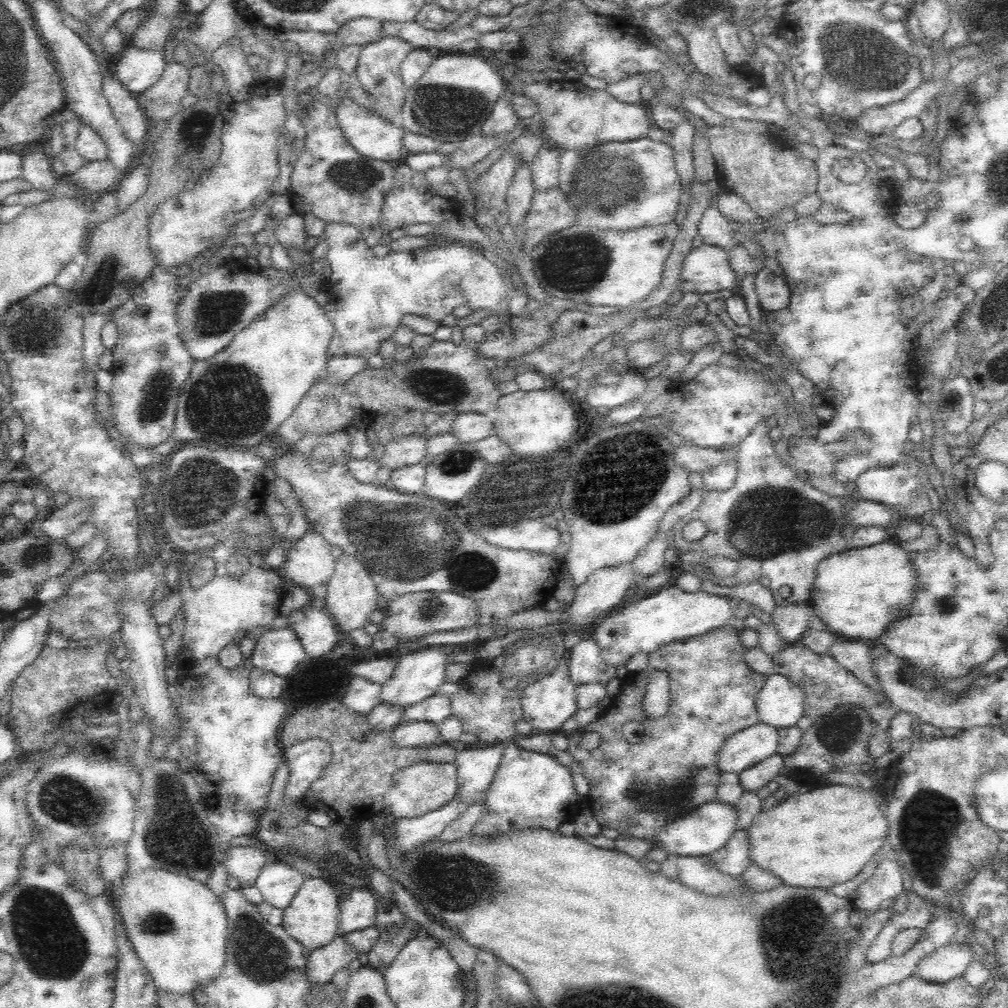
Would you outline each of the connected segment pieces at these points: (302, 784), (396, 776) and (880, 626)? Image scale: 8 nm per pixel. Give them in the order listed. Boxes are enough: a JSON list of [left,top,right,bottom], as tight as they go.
[[283,738,333,799],[383,760,457,818],[809,542,917,640]]

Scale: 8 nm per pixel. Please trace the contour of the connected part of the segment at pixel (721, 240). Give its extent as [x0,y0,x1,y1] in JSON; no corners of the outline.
[699,207,738,250]

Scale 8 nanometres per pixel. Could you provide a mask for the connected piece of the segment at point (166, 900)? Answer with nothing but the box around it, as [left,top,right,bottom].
[116,868,226,994]

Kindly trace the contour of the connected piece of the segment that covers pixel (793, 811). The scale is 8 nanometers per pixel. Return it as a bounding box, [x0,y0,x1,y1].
[747,784,889,888]

